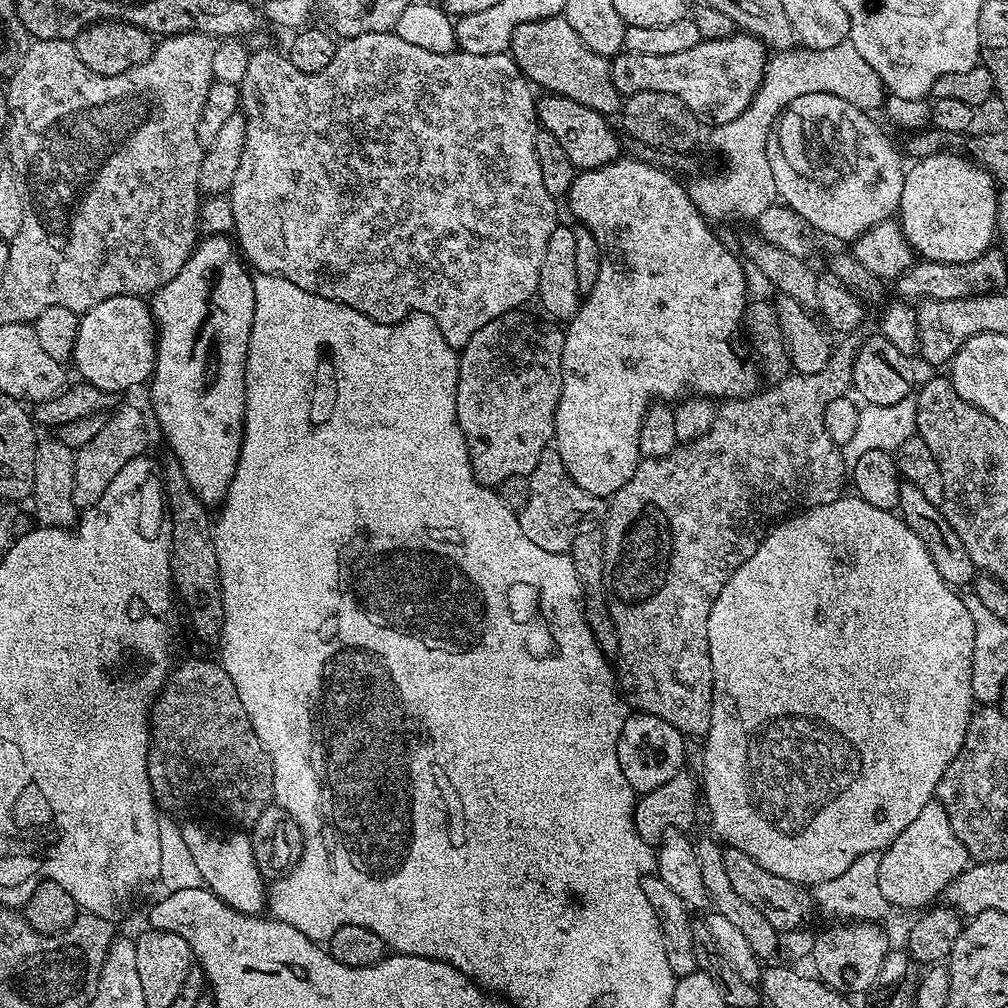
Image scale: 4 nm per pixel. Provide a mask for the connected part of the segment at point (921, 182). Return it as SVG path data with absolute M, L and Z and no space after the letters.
M945 150L917 159L907 169L898 219L913 251L921 259L966 263L980 257L993 243L998 188L994 178L979 164L951 152Z

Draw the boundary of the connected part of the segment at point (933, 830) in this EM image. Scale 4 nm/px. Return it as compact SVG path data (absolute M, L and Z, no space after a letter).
M933 798L922 806L918 818L914 818L914 822L910 822L910 826L906 826L898 838L894 838L892 845L880 853L878 886L893 909L920 910L931 905L935 896L943 894L950 882L957 880L969 864L966 846L958 842L958 834L954 834L954 826L950 826L946 810L939 800Z

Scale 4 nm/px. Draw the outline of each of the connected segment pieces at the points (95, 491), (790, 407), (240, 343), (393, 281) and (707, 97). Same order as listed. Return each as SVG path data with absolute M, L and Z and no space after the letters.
M132 404L126 405L125 408L117 407L108 416L106 426L102 426L102 430L98 430L98 434L94 434L94 438L90 438L90 442L86 442L86 446L82 446L76 452L72 501L75 502L77 509L83 510L98 502L106 486L114 482L114 474L118 474L118 470L122 470L122 466L126 466L126 462L130 462L135 456L145 455L144 447L147 444L148 432L144 429L143 414Z
M854 331L847 333L843 338L837 339L832 349L832 357L826 362L826 366L822 366L822 370L818 370L818 374L789 374L782 382L765 387L765 392L763 392L763 390L757 390L750 396L732 398L727 402L721 403L716 417L713 420L713 425L710 426L708 432L702 434L702 436L698 437L696 440L692 440L688 443L681 443L670 454L666 454L662 458L654 458L653 460L647 458L641 459L639 466L634 470L634 478L630 478L630 482L626 482L626 486L622 486L622 490L618 490L607 501L606 519L603 521L603 524L605 524L602 524L602 531L604 534L604 590L608 593L608 609L610 610L610 618L614 622L614 630L616 631L616 637L618 638L618 646L616 647L618 655L615 657L617 660L614 660L614 675L618 681L618 688L625 701L627 701L635 711L654 714L658 718L670 722L670 726L674 726L679 732L684 733L685 737L692 738L692 736L700 736L699 738L704 738L707 737L708 731L710 730L710 714L712 713L712 663L710 662L710 650L708 649L708 623L710 622L710 610L714 606L718 594L722 594L722 586L726 586L726 582L730 582L734 570L738 570L738 566L742 566L742 562L746 562L746 558L750 558L754 554L754 550L758 550L758 546L768 536L769 532L772 531L773 527L779 524L781 520L793 515L797 510L822 506L826 502L839 500L842 493L845 491L846 465L844 462L844 454L841 445L836 444L830 438L830 434L826 434L826 406L830 406L830 402L834 402L834 398L849 395L850 389L852 388L852 375L854 374L854 358L865 342L865 337L860 335L861 333L859 331Z
M208 234L197 243L190 258L182 266L182 270L178 270L178 274L174 274L174 278L170 278L170 282L166 282L166 286L162 286L150 296L150 307L158 329L156 371L150 377L152 412L156 415L161 430L164 431L165 442L172 447L171 455L182 466L192 489L201 494L207 494L208 491L217 492L217 494L223 493L228 483L232 481L232 472L236 469L236 463L240 457L240 443L244 440L244 363L248 357L248 343L254 322L252 278L253 273L250 271L249 265L242 259L237 245L231 239L224 234Z
M395 31L379 32L378 34L358 34L357 36L341 39L336 46L334 62L330 62L330 66L326 66L326 70L315 72L314 74L306 74L302 70L298 70L298 66L290 63L283 51L275 52L272 48L255 49L252 52L249 65L246 66L246 78L242 78L242 82L238 87L246 142L242 150L242 162L238 162L238 174L234 174L234 182L230 189L232 222L235 243L238 245L239 251L246 257L247 263L257 273L286 278L290 282L294 282L294 286L298 286L310 294L318 294L322 298L330 298L334 302L345 304L362 314L366 314L377 324L396 324L407 316L411 316L414 312L421 312L432 319L438 326L438 330L442 330L448 345L457 350L463 349L465 342L475 332L482 330L482 326L486 326L486 322L494 322L494 318L498 318L502 314L523 309L525 307L524 303L536 296L538 274L542 270L542 258L546 254L546 242L550 242L550 234L558 226L558 220L556 220L557 201L547 192L546 185L542 182L542 170L538 166L538 154L536 153L536 134L538 131L536 118L537 97L535 95L532 96L532 92L534 93L533 85L508 52L466 54L457 50L446 54L434 54L430 50L421 50L421 48L414 46L411 42L405 42Z
M740 30L726 38L701 40L698 46L679 54L634 54L621 50L611 57L610 63L614 86L621 97L627 98L642 90L674 94L674 98L682 98L705 125L715 126L738 118L738 114L750 106L762 86L769 59L765 44L757 36Z

